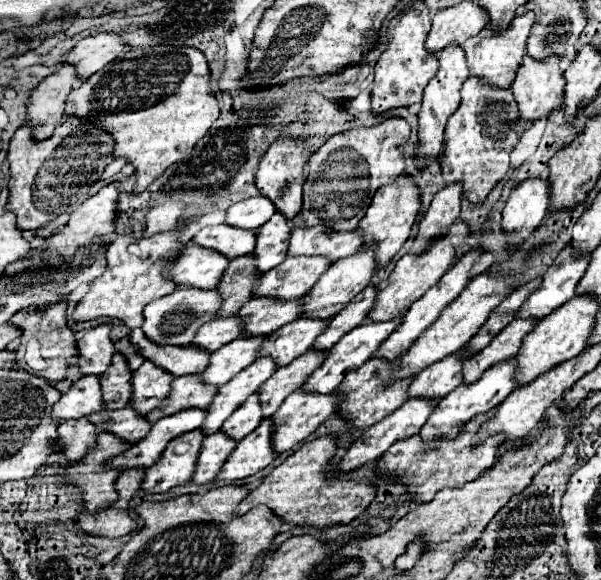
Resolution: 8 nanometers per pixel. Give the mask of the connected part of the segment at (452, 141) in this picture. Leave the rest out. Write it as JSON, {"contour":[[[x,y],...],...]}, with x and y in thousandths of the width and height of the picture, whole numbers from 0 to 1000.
{"contour":[[[782,131],[769,148],[765,186],[749,200],[739,228],[739,262],[732,269],[732,286],[742,317],[765,314],[769,334],[789,352],[812,341],[819,324],[845,297],[845,272],[855,259],[862,234],[855,228],[862,207],[862,186],[849,155],[809,148],[789,131]]]}

